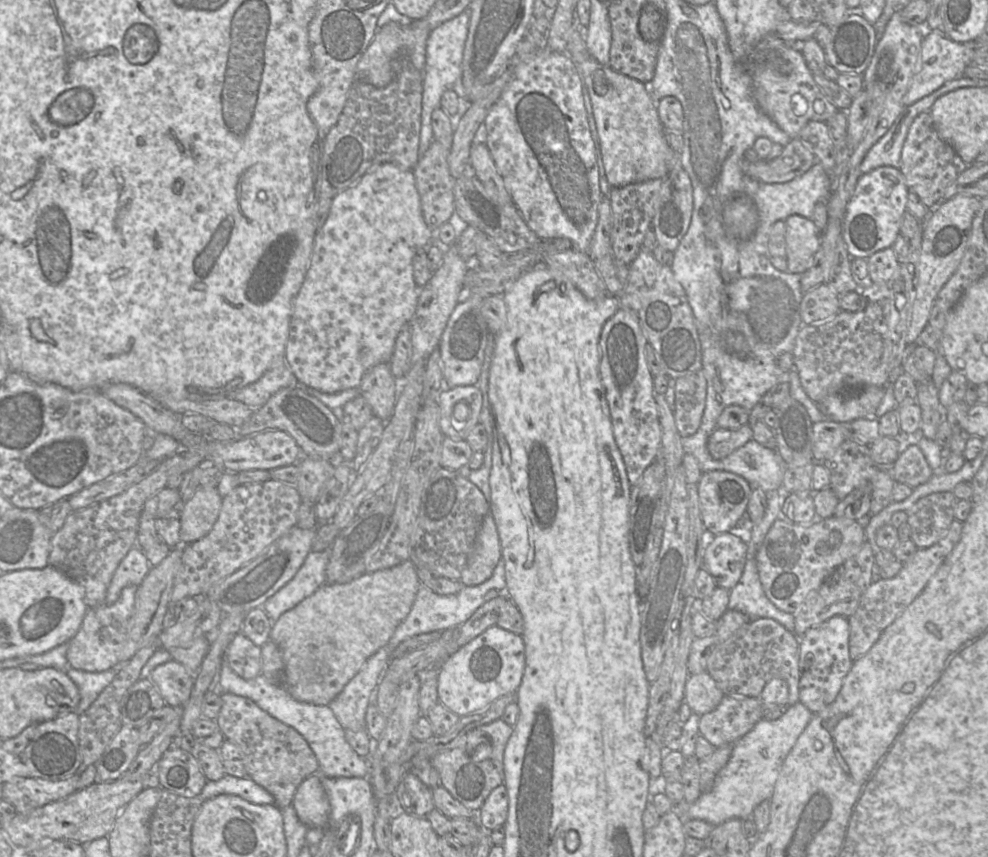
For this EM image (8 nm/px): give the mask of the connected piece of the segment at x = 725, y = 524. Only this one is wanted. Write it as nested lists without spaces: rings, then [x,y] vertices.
[[[722,470],[702,473],[698,481],[699,505],[703,525],[713,535],[730,531],[745,515],[751,495],[751,484],[743,477]]]

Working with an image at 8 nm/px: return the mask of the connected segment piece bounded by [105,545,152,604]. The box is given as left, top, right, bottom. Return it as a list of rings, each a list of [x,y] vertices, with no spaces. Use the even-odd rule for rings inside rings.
[[[133,546],[119,563],[107,589],[105,604],[114,603],[126,586],[139,586],[151,569],[143,550]]]

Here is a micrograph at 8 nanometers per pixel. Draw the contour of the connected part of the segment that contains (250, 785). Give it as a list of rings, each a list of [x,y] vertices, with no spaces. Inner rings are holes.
[[[225,774],[220,780],[208,781],[199,794],[202,801],[221,794],[237,795],[244,800],[258,805],[274,805],[274,797],[249,777],[237,778]]]

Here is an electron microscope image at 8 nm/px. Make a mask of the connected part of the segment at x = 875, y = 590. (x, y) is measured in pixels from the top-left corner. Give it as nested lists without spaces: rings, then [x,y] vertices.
[[[954,519],[946,535],[926,549],[917,549],[915,554],[903,564],[901,571],[891,579],[872,582],[863,595],[858,608],[848,618],[849,652],[852,661],[868,653],[884,631],[918,597],[941,565],[957,546],[962,535],[963,523]]]

